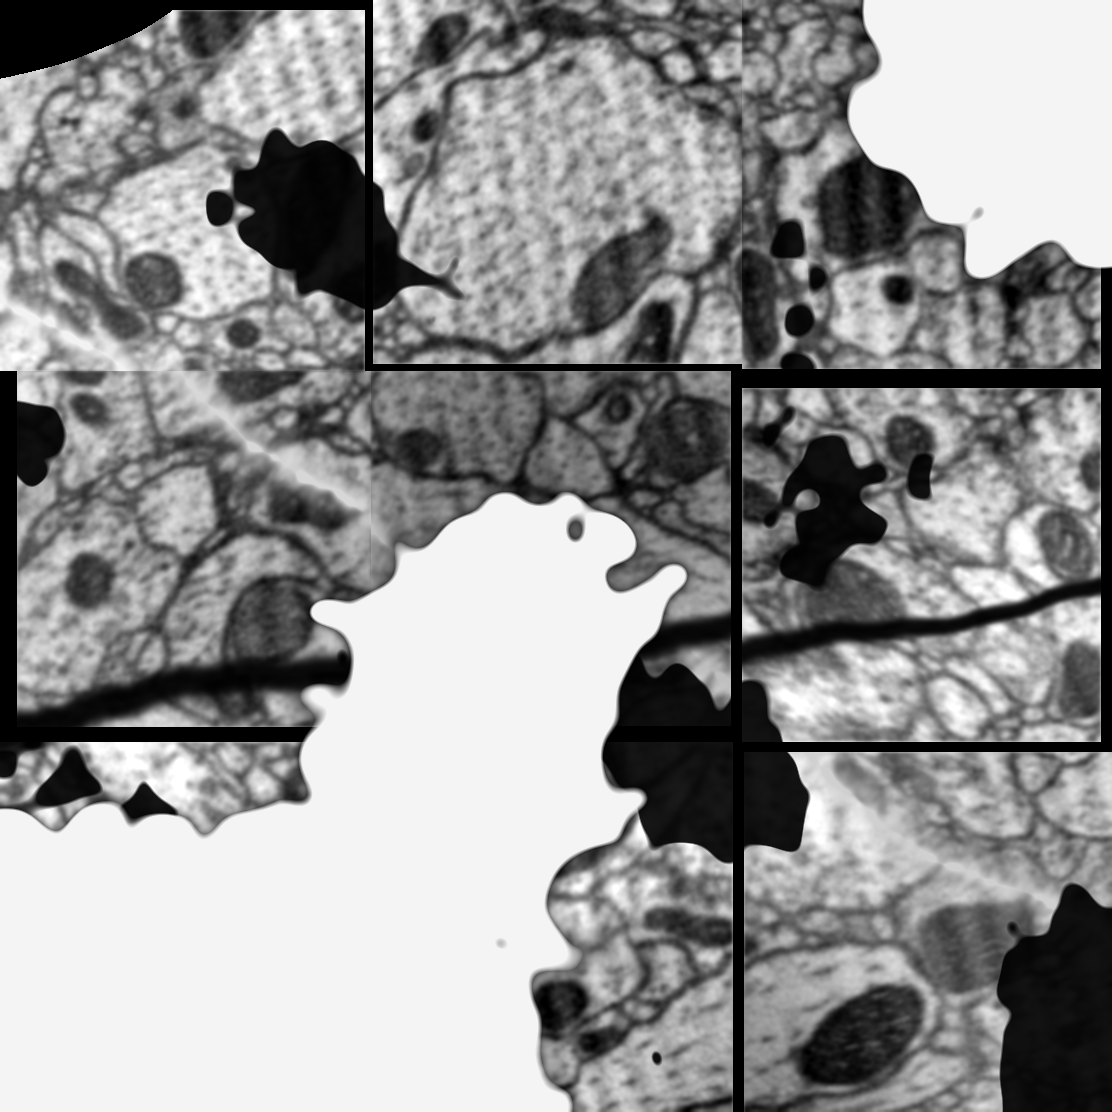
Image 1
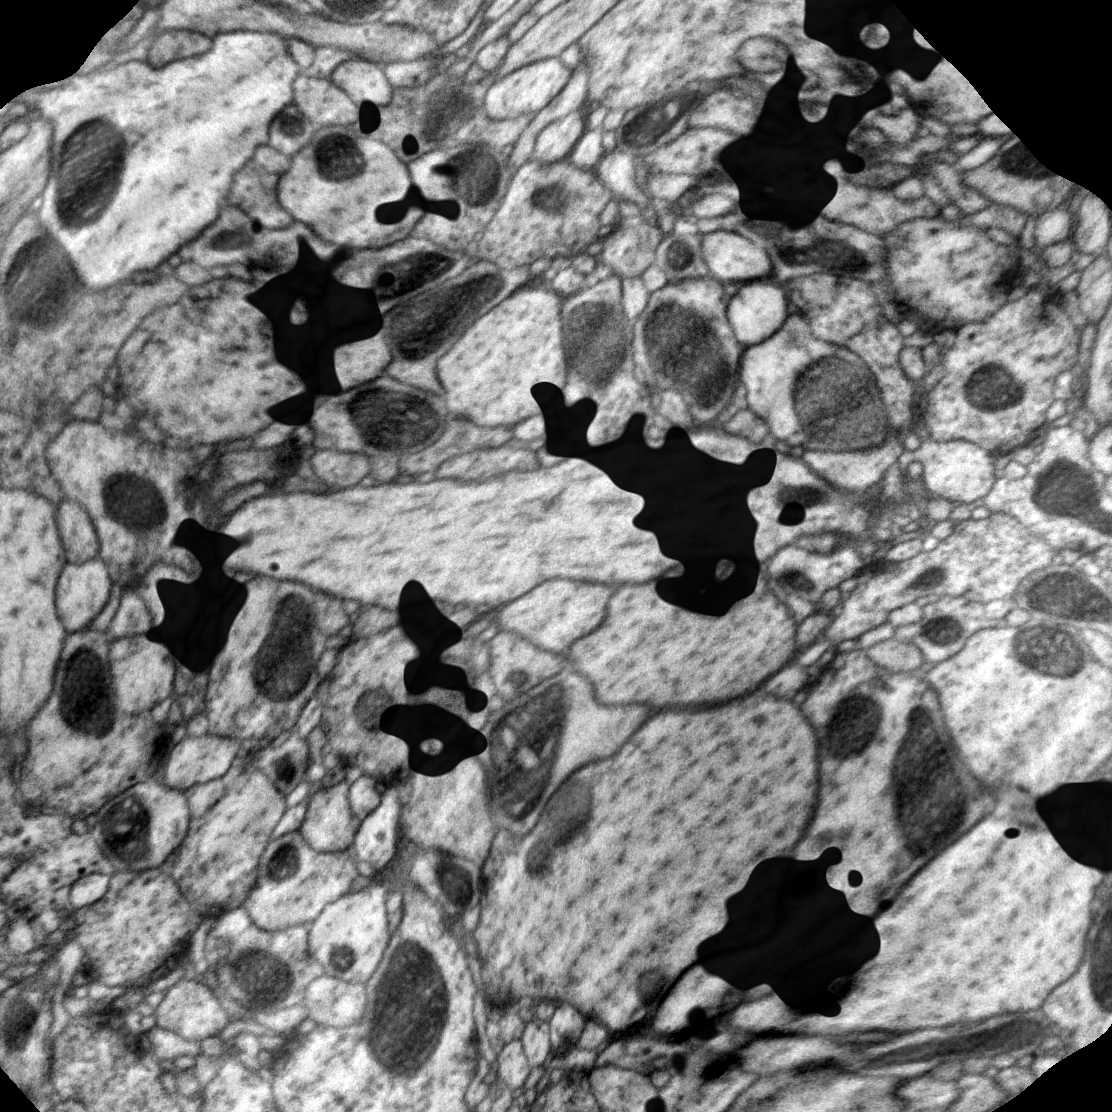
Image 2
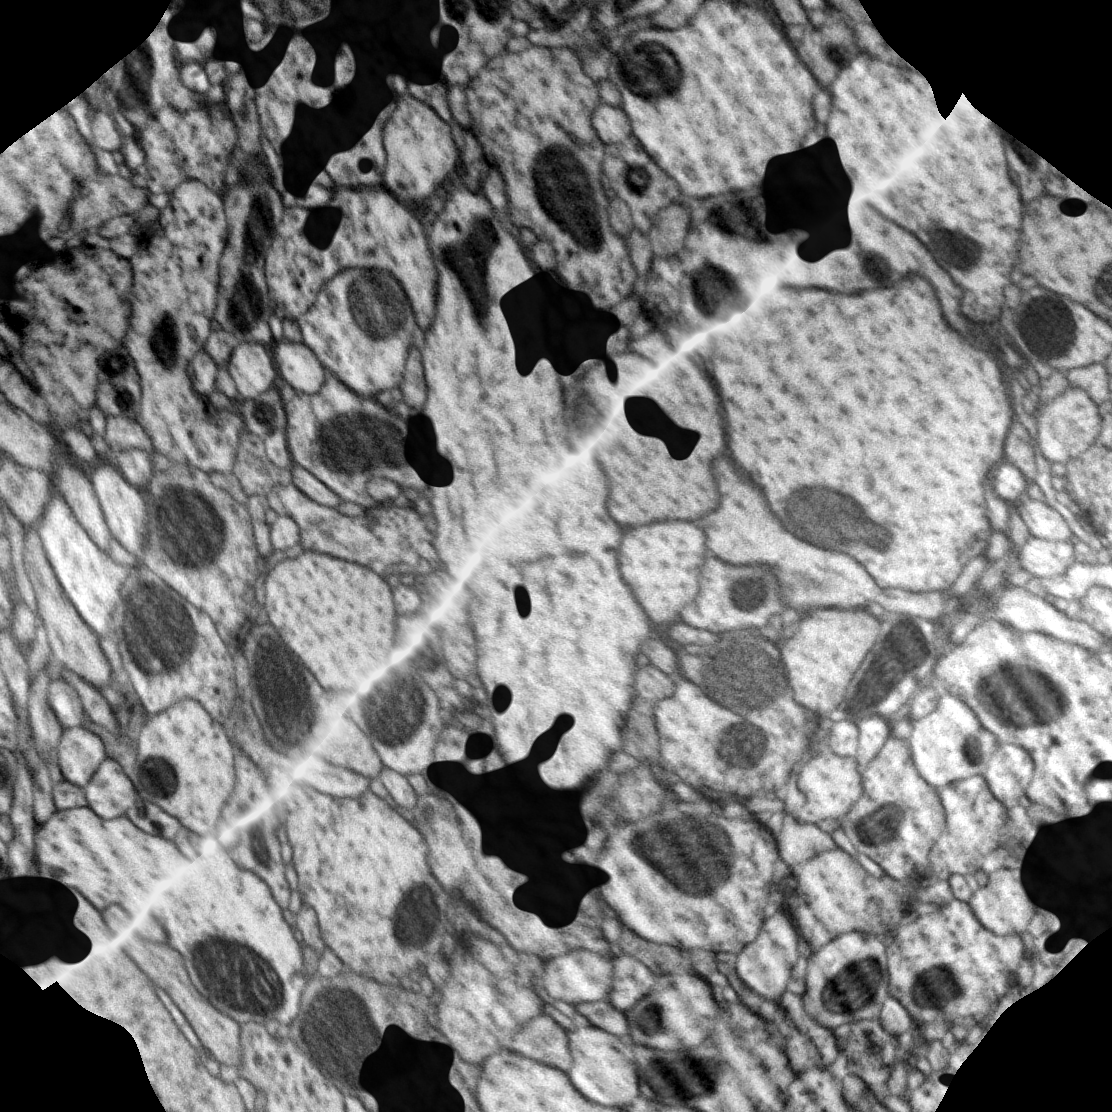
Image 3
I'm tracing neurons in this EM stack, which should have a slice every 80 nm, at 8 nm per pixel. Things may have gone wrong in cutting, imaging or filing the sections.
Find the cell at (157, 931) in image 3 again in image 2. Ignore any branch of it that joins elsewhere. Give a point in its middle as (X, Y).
(175, 44)

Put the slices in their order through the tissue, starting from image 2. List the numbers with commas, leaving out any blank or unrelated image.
2, 1, 3

